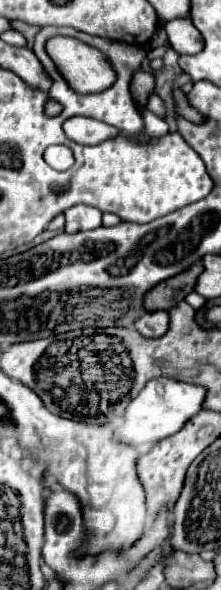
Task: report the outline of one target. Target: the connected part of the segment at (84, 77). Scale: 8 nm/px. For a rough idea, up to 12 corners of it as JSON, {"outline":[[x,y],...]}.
{"outline":[[78,39],[46,51],[76,93],[116,79],[106,57]]}

